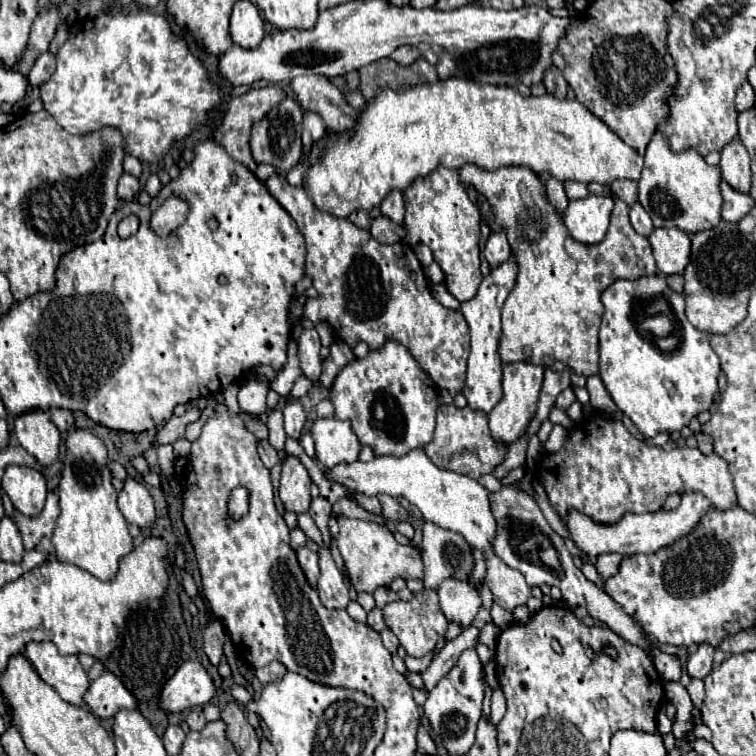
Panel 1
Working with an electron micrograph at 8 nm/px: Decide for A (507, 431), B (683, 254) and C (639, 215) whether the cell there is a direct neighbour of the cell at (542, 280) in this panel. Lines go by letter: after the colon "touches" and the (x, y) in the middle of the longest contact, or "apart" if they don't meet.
A: touches (525, 360)
B: touches (653, 254)
C: touches (632, 226)

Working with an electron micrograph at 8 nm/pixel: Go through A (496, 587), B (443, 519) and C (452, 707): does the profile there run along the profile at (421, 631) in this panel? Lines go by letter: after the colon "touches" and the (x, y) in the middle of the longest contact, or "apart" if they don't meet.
A: apart
B: apart
C: apart

